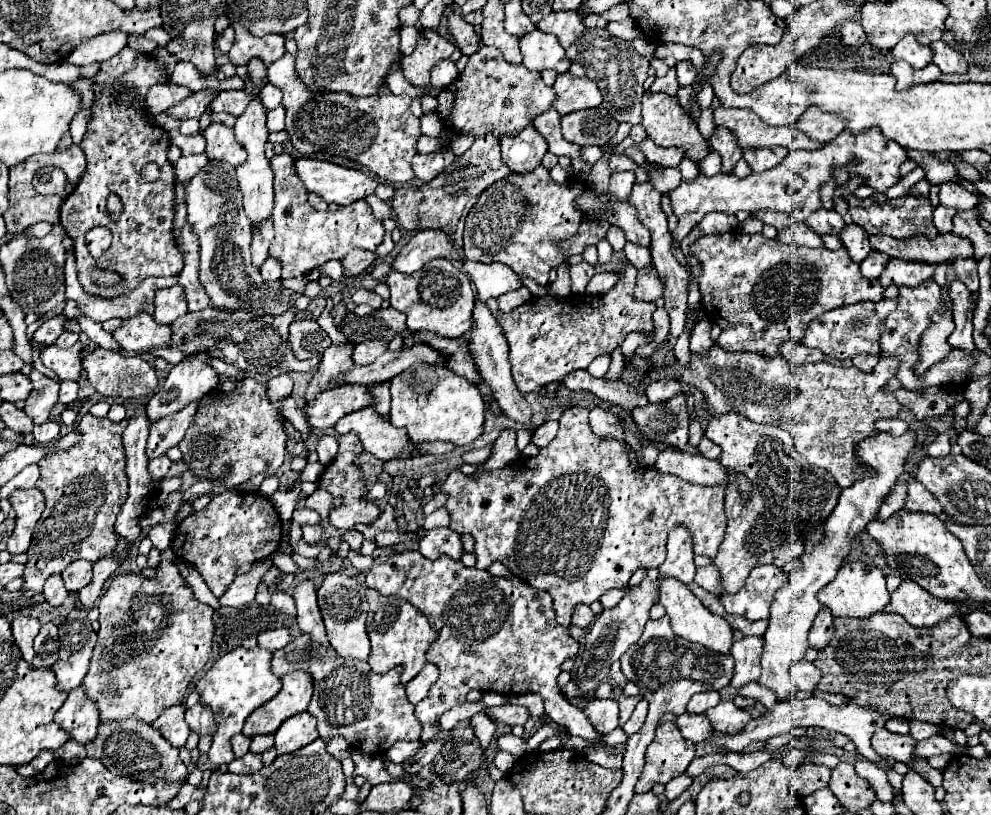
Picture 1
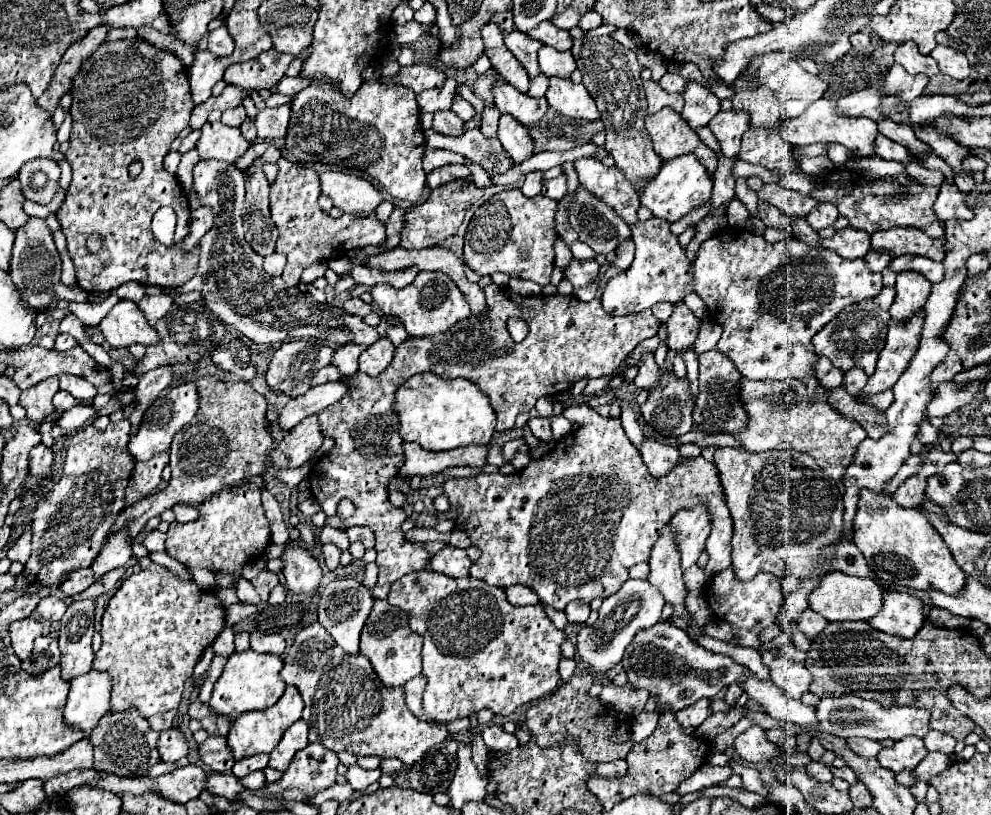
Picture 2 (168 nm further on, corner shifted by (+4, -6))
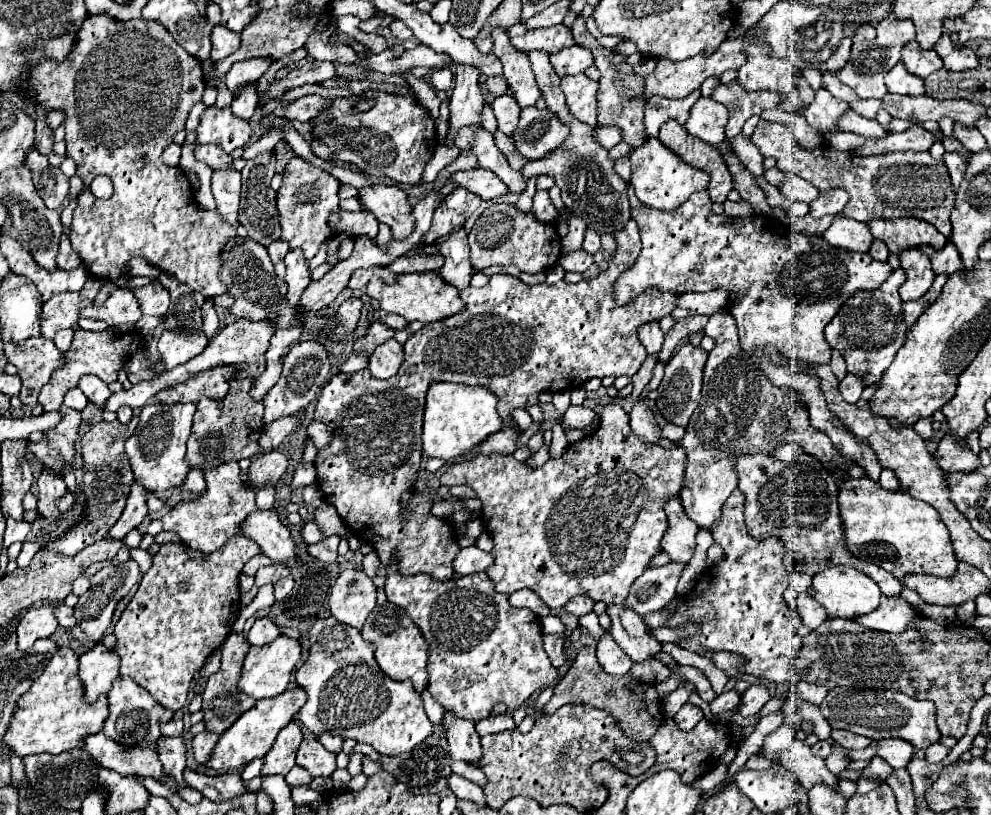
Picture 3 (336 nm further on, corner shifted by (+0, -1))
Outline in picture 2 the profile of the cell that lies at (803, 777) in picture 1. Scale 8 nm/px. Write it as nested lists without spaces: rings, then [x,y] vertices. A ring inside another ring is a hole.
[[[810,762],[808,766],[806,766],[806,772],[812,776],[812,778],[816,778],[818,782],[832,782],[832,772],[830,772],[830,768],[826,768],[824,764],[820,764],[820,762]]]

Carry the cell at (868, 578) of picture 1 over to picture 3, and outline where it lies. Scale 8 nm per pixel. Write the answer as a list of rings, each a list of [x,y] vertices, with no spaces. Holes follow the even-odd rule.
[[[828,567],[828,569],[820,571],[818,575],[814,575],[814,581],[812,581],[808,593],[820,605],[824,605],[828,617],[842,617],[842,619],[854,619],[854,617],[870,613],[872,609],[876,609],[880,595],[882,595],[880,587],[868,575],[864,575],[852,567]]]

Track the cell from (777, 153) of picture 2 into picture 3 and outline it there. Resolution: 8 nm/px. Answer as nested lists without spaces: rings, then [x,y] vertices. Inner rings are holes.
[[[760,121],[754,129],[752,143],[760,149],[764,157],[774,157],[776,167],[786,175],[798,175],[810,181],[818,191],[828,189],[844,189],[850,195],[850,201],[844,207],[844,215],[856,221],[872,221],[872,219],[898,219],[898,217],[916,217],[932,223],[942,235],[950,235],[950,211],[954,209],[954,193],[948,171],[942,163],[922,167],[924,171],[918,177],[910,177],[910,171],[898,171],[906,167],[902,161],[934,161],[928,151],[902,151],[902,153],[886,153],[878,157],[862,157],[852,153],[838,153],[832,147],[820,147],[820,151],[806,151],[798,145],[792,129],[784,123]]]

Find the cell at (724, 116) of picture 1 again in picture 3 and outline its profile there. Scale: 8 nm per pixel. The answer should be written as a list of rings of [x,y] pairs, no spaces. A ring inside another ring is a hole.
[[[746,45],[748,59],[738,69],[738,85],[746,91],[776,91],[788,95],[796,89],[794,67],[790,61],[774,59],[764,45]]]

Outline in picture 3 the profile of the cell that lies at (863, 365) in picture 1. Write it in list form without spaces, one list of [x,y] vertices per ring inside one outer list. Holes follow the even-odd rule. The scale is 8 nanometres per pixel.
[[[848,373],[842,381],[840,381],[840,393],[844,397],[844,401],[848,403],[856,403],[862,395],[862,389],[864,389],[864,381],[852,373]]]

